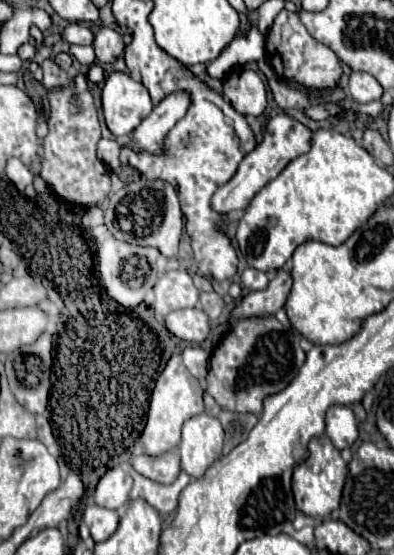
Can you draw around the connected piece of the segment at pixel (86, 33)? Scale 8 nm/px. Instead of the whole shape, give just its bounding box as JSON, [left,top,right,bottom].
[62,23,94,45]

